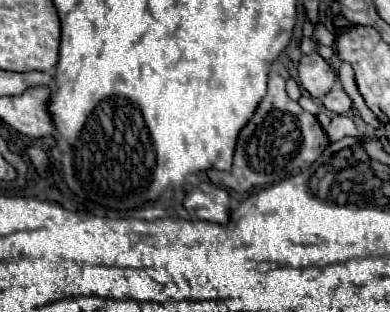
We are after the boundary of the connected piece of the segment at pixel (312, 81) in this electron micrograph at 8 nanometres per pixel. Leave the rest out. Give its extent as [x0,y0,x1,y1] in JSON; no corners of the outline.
[299,53,335,99]

